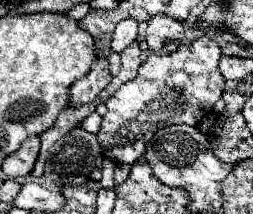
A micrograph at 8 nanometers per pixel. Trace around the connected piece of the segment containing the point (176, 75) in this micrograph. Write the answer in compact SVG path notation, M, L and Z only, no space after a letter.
M210 35L180 45L168 55L150 55L138 67L138 75L106 101L108 113L98 131L102 155L120 165L134 165L144 155L148 141L158 129L180 123L198 125L224 91L224 77L218 71L218 61L220 47Z

